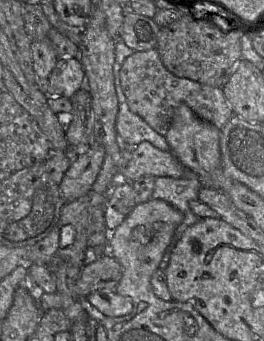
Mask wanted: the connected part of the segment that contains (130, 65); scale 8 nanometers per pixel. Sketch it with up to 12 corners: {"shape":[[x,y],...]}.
{"shape":[[156,48],[120,69],[131,111],[163,136],[189,106],[219,129],[234,115],[222,88],[175,76]]}

